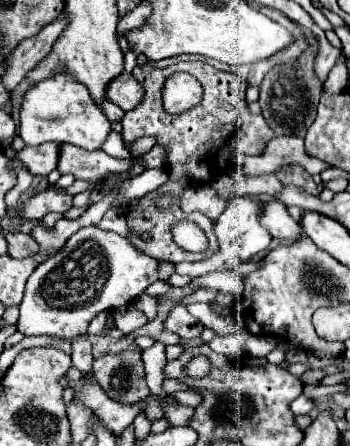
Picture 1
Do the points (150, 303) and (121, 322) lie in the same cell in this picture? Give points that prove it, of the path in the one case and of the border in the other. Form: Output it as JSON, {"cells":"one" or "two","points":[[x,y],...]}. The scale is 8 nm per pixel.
{"cells":"two","points":[[132,306],[138,309],[139,311],[142,311],[144,315],[146,315],[147,323]]}

